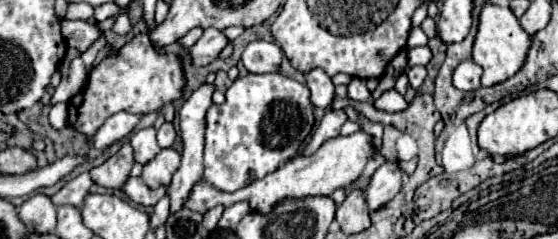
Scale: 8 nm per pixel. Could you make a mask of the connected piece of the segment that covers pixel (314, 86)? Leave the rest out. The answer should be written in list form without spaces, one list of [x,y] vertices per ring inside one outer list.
[[[314,69],[306,73],[306,85],[312,93],[312,103],[314,107],[328,109],[334,99],[334,83],[332,79],[324,73],[324,69]]]

